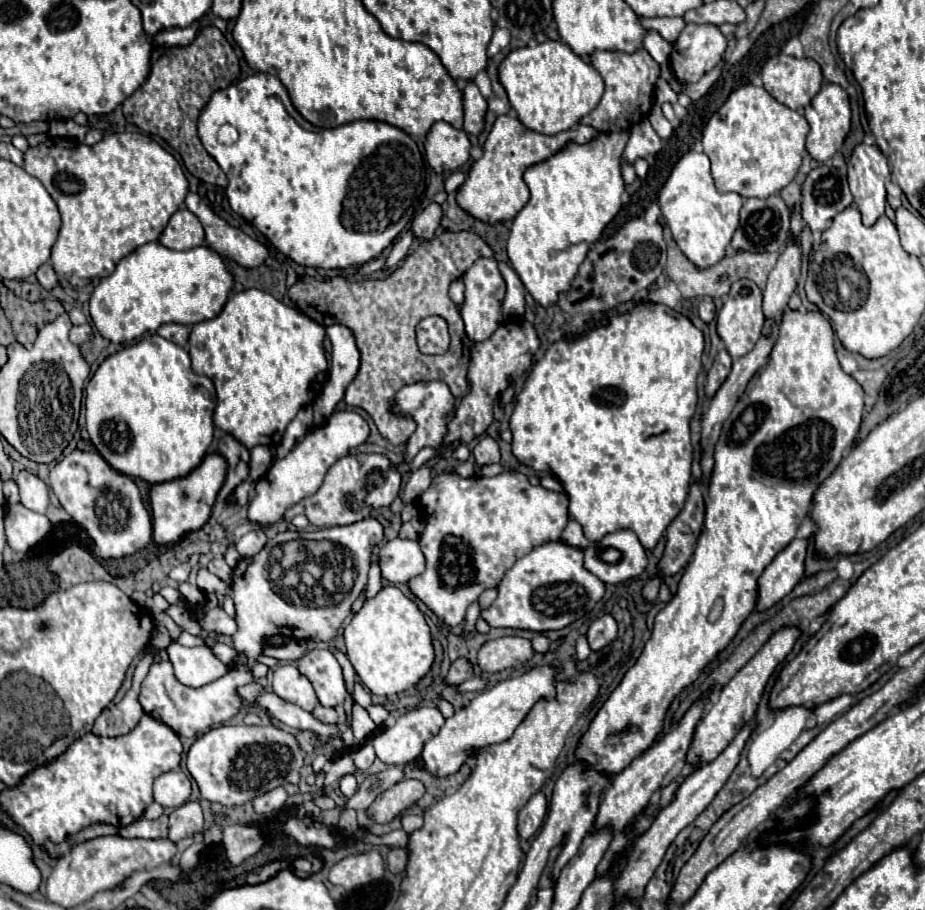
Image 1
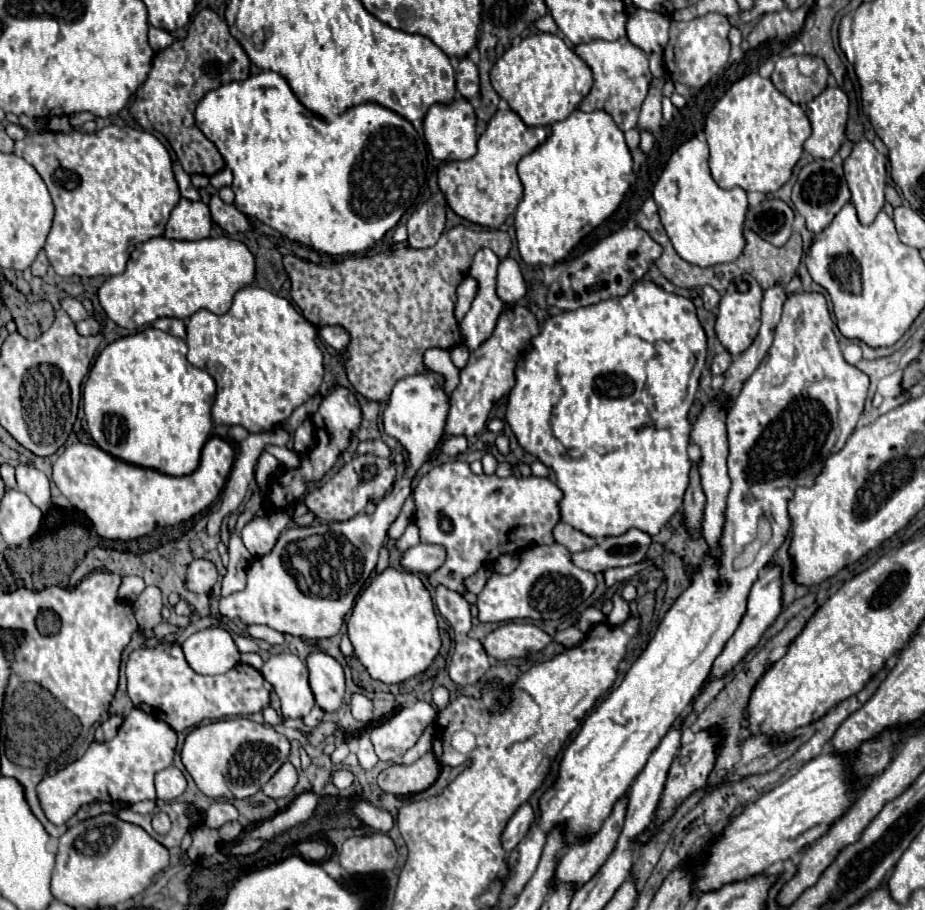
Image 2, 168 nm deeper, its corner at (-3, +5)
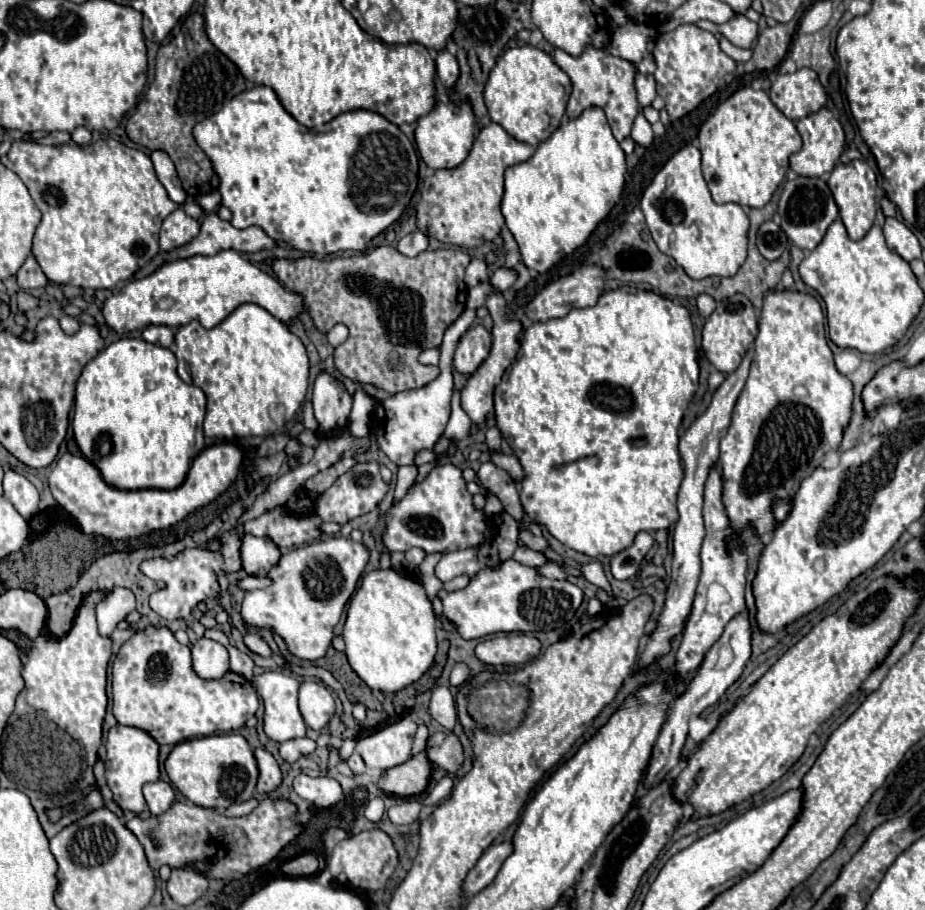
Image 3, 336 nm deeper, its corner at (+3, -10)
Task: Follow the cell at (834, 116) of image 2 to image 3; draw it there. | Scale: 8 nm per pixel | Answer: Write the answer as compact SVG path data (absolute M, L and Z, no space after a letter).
M820 108L818 112L806 116L804 120L796 122L796 128L804 140L804 146L800 152L790 156L790 168L800 176L824 176L830 174L842 154L844 148L844 130L836 116L828 108Z

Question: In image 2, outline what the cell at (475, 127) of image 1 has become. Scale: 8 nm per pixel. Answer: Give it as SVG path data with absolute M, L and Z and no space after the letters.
M462 57L456 69L456 89L462 97L472 99L480 97L480 81L478 81L478 67L470 57Z

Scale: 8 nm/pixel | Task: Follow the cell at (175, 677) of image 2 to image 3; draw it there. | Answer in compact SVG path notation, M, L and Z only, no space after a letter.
M154 626L146 628L144 632L136 632L136 634L134 634L134 636L132 636L132 638L120 648L120 652L118 652L116 660L114 660L114 666L112 666L112 700L114 700L114 702L112 702L112 712L114 712L116 720L118 720L118 724L124 724L124 726L136 726L136 728L148 732L158 744L172 744L172 746L178 744L178 742L184 742L184 740L196 738L196 736L210 736L210 734L216 734L216 732L234 732L234 730L240 730L240 728L246 724L246 720L248 720L250 716L256 714L256 710L258 710L258 706L260 706L258 696L256 696L252 684L250 684L244 676L240 676L240 674L228 672L222 680L214 680L214 682L210 682L210 680L202 680L202 678L194 676L194 670L190 668L190 648L184 646L184 644L180 644L168 628L154 628Z

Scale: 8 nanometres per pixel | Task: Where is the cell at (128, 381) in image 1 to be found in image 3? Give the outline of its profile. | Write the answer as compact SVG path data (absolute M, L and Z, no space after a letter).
M122 338L82 370L72 428L78 448L98 466L110 486L174 490L186 480L192 458L204 448L204 416L206 396L176 374L172 350L142 338Z

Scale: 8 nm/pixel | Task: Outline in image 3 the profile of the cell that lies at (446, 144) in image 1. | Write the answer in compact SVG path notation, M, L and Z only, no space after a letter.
M438 102L434 110L422 118L418 118L416 128L416 146L420 144L420 156L426 166L440 170L440 168L456 168L460 166L474 142L474 114L468 104L442 104Z

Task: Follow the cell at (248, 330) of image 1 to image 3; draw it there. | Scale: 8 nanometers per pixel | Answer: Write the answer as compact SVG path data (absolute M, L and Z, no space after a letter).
M258 304L238 306L224 322L206 330L196 320L180 326L174 338L174 354L178 358L178 376L186 384L194 384L204 390L208 398L204 435L218 440L236 440L250 436L270 436L282 432L288 422L296 418L308 392L310 360L302 340L288 330L288 326L274 318Z

